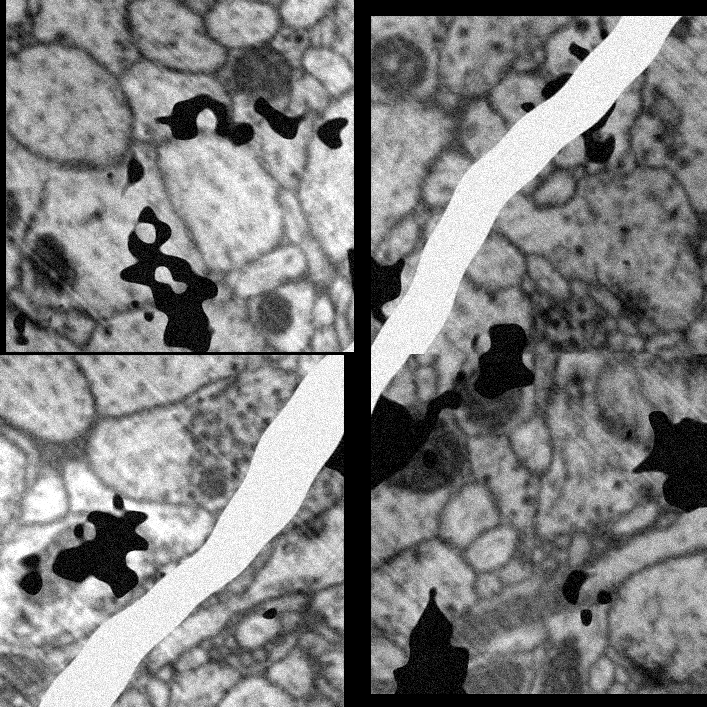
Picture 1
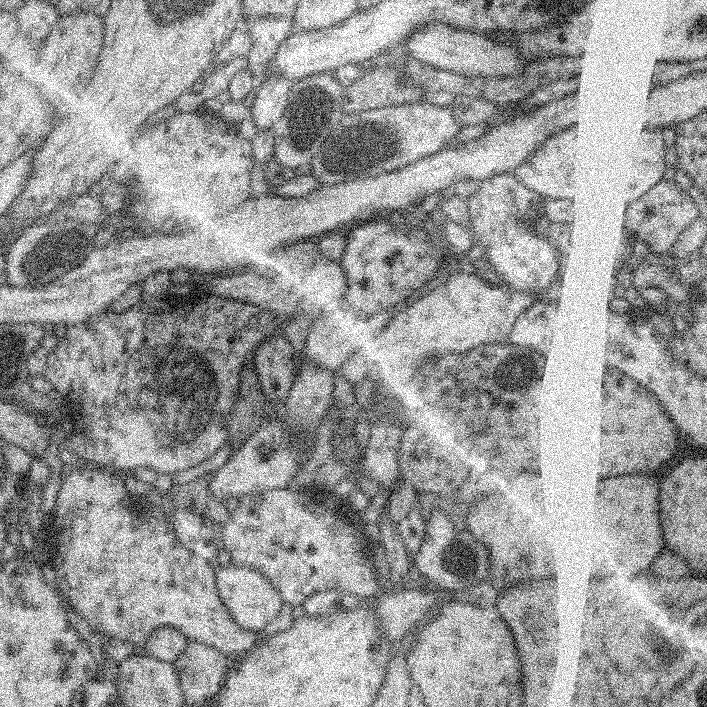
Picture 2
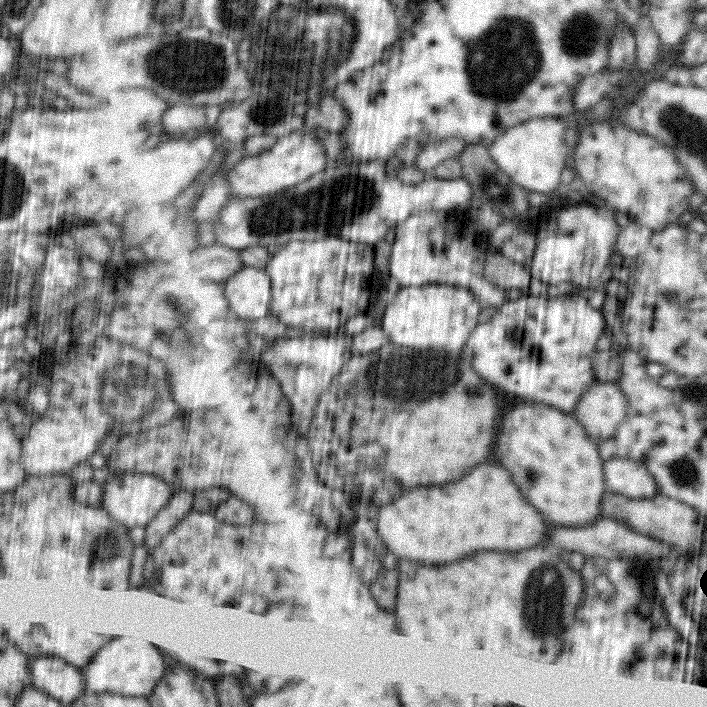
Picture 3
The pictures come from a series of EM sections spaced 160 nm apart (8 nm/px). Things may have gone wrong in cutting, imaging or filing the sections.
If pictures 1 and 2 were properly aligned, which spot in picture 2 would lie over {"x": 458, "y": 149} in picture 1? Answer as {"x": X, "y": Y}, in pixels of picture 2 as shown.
{"x": 238, "y": 665}

